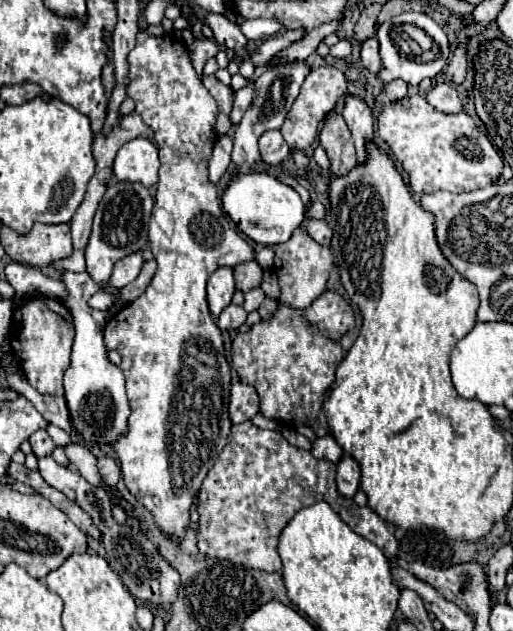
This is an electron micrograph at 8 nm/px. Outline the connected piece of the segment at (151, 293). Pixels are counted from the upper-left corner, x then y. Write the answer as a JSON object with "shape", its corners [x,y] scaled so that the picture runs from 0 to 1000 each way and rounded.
{"shape":[[[283,46],[267,52],[267,71],[251,81],[248,151],[263,160],[263,179],[298,204],[298,230],[310,239],[310,287],[302,325],[290,347],[290,391],[306,414],[306,429],[283,464],[248,480],[212,506],[201,525],[205,550],[236,563],[232,585],[244,594],[255,658],[248,683],[228,693],[224,715],[236,727],[236,750],[248,775],[298,810],[302,829],[337,854],[353,854],[368,832],[368,803],[392,762],[415,740],[446,693],[446,616],[450,585],[435,553],[435,534],[404,487],[400,452],[419,423],[442,414],[489,414],[497,395],[458,363],[431,331],[423,293],[407,284],[407,249],[423,220],[423,163],[392,132],[372,103],[365,74],[341,59],[294,59]]]}

